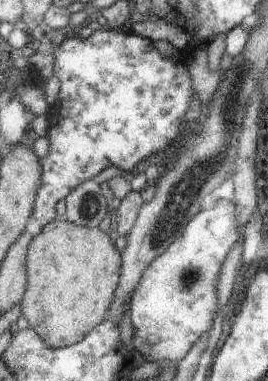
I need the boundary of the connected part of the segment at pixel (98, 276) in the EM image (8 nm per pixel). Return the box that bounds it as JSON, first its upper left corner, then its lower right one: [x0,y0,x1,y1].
[21,219,121,348]

